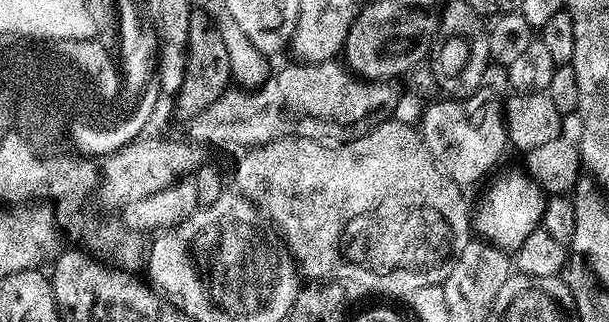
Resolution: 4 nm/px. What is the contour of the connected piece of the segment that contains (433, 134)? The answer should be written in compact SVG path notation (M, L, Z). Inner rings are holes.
M488 89L476 91L466 99L445 97L430 102L420 119L419 130L441 172L462 189L484 180L498 166L496 163L507 148L503 99Z

